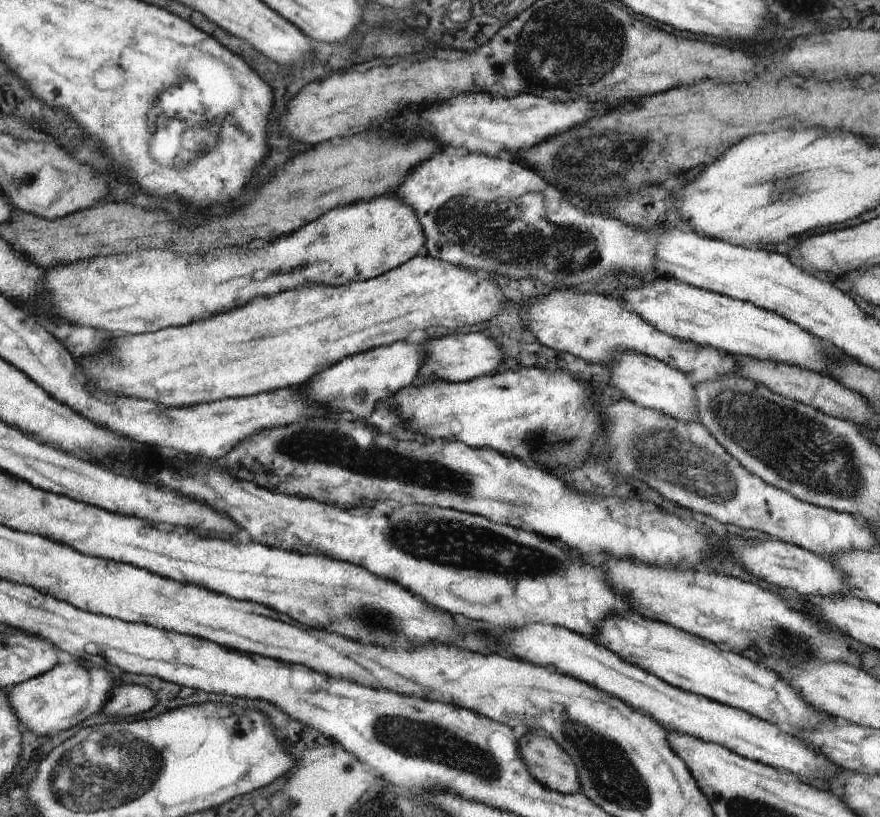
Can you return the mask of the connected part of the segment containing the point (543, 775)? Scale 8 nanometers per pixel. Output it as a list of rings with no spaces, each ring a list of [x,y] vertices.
[[[535,731],[532,734],[526,733],[525,735],[518,733],[518,746],[522,753],[522,760],[525,761],[530,774],[541,781],[543,785],[565,795],[581,790],[577,765],[574,764],[569,753],[566,753],[565,749],[563,749],[553,737],[540,731]]]

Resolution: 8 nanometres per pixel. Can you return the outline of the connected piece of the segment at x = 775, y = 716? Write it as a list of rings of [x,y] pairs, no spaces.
[[[632,610],[606,619],[592,640],[676,688],[742,709],[752,716],[778,725],[778,728],[795,737],[804,727],[811,729],[833,720],[825,713],[815,711],[784,677],[768,666],[741,652],[723,648],[713,641],[674,628],[674,625],[650,620]]]

